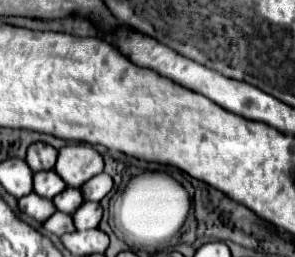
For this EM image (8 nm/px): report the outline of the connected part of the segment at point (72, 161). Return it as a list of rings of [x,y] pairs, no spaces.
[[[87,144],[63,146],[59,150],[55,172],[65,180],[67,186],[79,188],[89,178],[103,172],[103,156]]]

